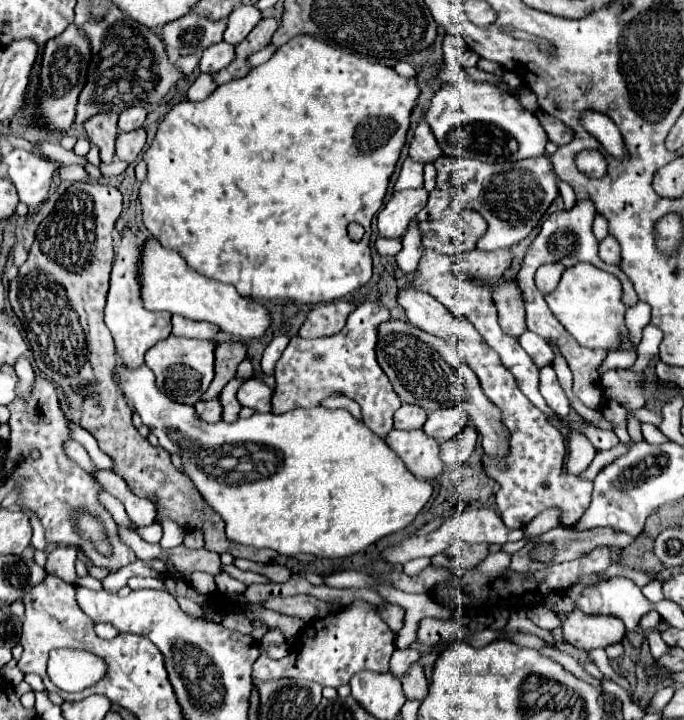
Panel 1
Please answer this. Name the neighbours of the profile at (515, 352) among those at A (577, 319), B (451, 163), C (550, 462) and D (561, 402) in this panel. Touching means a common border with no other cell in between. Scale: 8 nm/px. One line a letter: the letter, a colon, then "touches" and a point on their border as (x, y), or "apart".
A: apart
B: touches (492, 250)
C: touches (486, 343)
D: touches (544, 398)

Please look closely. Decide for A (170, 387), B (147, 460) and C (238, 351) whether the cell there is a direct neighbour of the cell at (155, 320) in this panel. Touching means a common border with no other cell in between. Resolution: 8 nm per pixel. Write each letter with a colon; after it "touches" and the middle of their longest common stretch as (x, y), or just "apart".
A: touches (153, 345)
B: touches (104, 314)
C: apart

